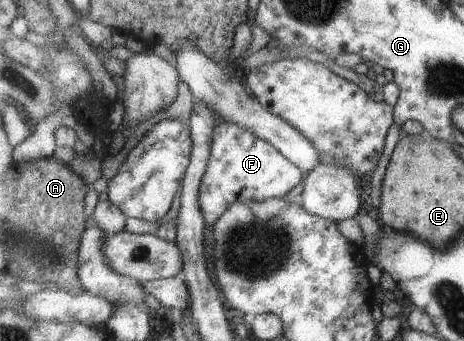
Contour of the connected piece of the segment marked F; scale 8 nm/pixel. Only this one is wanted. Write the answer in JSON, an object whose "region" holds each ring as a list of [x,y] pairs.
{"region":[[[223,121],[215,126],[211,158],[201,184],[201,210],[206,226],[211,228],[235,204],[245,200],[261,201],[283,198],[303,180],[303,169],[291,162],[272,144],[239,124]]]}

